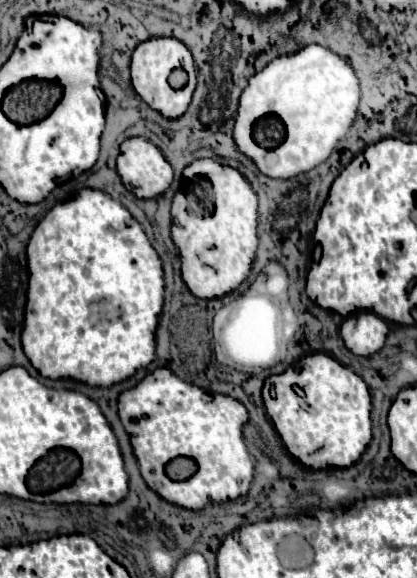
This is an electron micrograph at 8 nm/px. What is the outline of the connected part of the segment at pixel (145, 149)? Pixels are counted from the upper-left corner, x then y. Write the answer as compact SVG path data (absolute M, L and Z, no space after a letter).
M129 138L121 144L117 172L137 198L157 198L173 182L173 168L161 150L145 138Z

